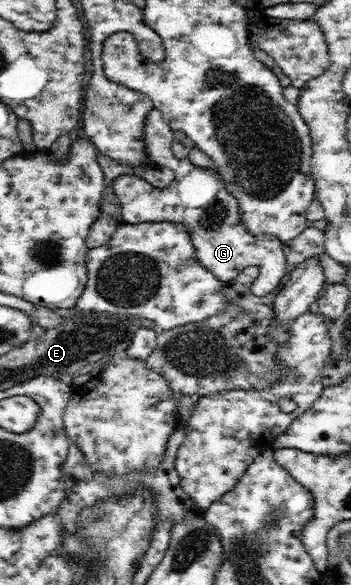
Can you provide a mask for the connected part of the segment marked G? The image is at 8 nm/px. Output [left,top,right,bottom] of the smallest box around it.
[113,108,286,296]

